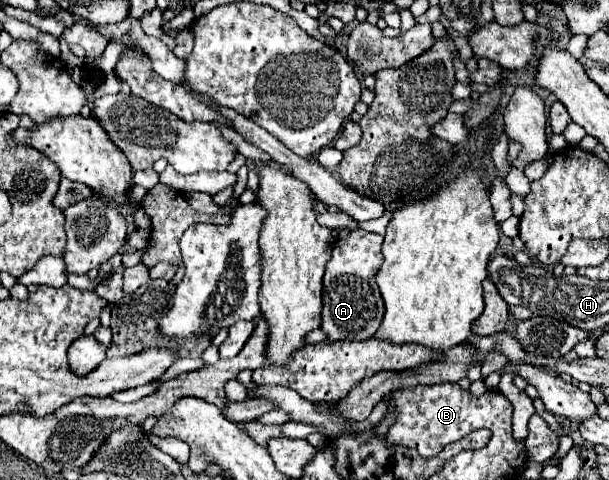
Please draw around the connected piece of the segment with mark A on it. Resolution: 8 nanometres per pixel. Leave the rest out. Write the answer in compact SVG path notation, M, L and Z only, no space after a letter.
M363 229L351 231L349 237L335 243L323 277L321 329L327 335L327 343L335 343L337 339L371 339L379 329L385 307L373 277L383 263L381 243L381 235Z

